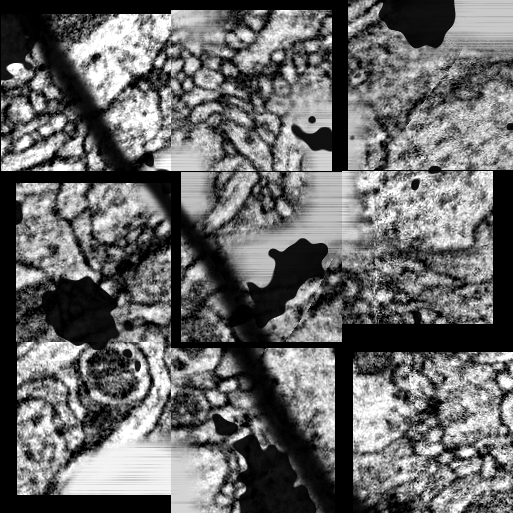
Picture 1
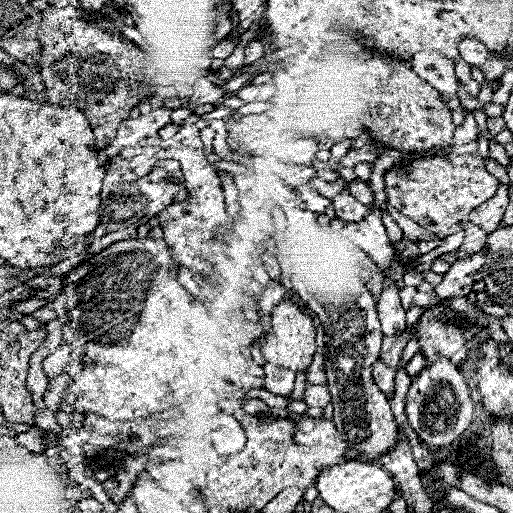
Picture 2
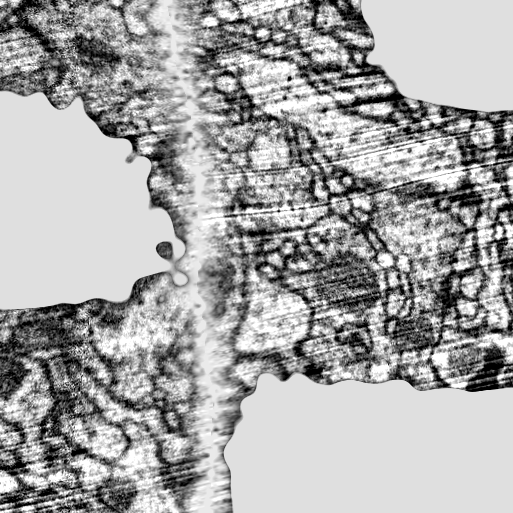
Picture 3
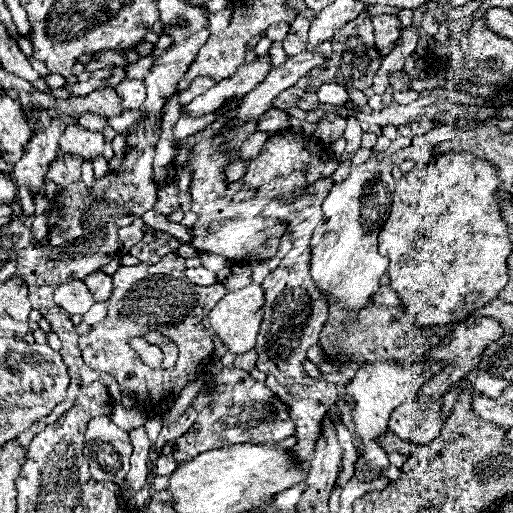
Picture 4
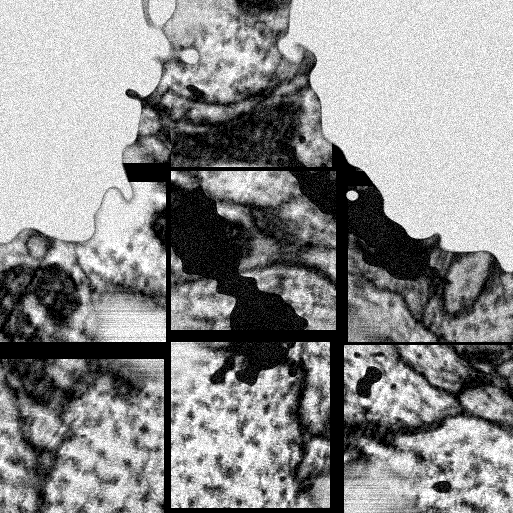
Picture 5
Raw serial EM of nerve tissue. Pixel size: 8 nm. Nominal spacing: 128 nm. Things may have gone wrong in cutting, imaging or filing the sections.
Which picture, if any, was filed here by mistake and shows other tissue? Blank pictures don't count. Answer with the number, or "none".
5

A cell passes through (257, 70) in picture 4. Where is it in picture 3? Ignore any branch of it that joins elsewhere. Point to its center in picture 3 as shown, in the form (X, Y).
(381, 109)

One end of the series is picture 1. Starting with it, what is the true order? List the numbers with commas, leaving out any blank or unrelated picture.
1, 2, 3, 4

